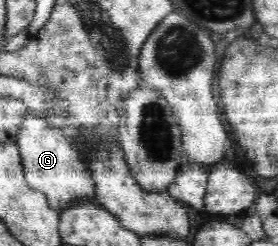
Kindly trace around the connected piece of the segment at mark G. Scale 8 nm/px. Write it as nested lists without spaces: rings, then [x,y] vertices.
[[[24,114],[22,127],[16,138],[25,179],[30,187],[46,195],[47,203],[55,211],[64,211],[75,203],[89,202],[97,198],[97,188],[88,166],[78,160],[78,155],[58,128],[51,127],[40,115]]]

